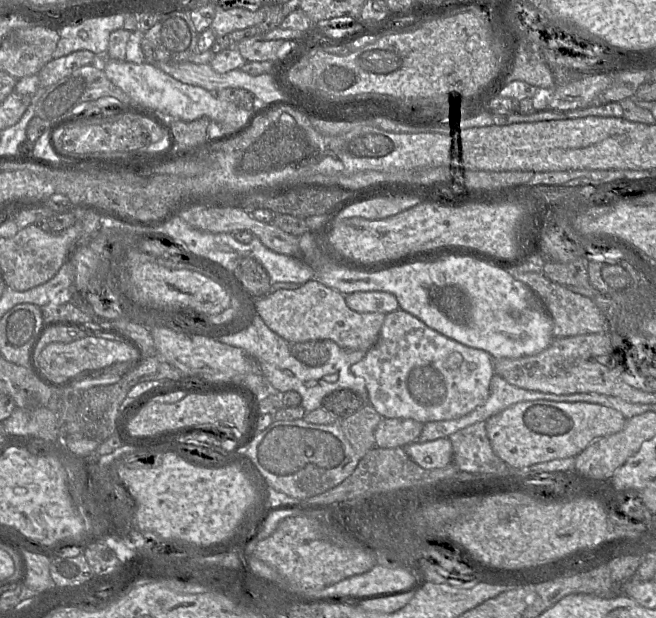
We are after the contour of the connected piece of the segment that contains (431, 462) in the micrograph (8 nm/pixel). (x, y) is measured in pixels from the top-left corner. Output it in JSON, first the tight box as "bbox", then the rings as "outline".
{"bbox":[404,437,453,469],"outline":[[[448,437],[423,443],[414,441],[404,446],[404,449],[424,469],[439,469],[453,462],[453,448]]]}

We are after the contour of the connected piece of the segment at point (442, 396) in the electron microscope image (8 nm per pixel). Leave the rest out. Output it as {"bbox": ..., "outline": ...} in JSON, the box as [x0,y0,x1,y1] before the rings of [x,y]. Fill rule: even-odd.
{"bbox":[350,308,494,424],"outline":[[[400,308],[386,314],[378,341],[350,370],[365,380],[369,403],[383,418],[410,418],[423,424],[458,418],[481,406],[488,398],[494,375],[490,354],[444,336]]]}

